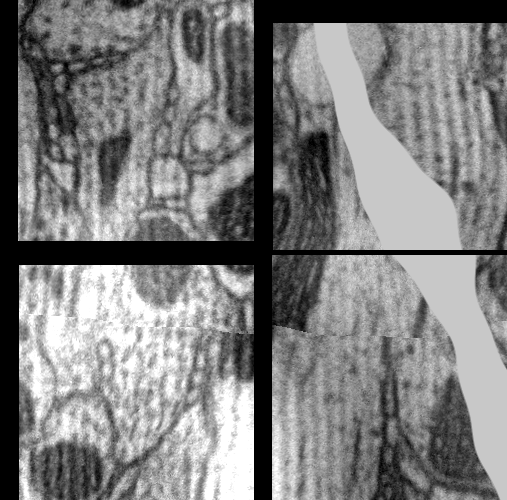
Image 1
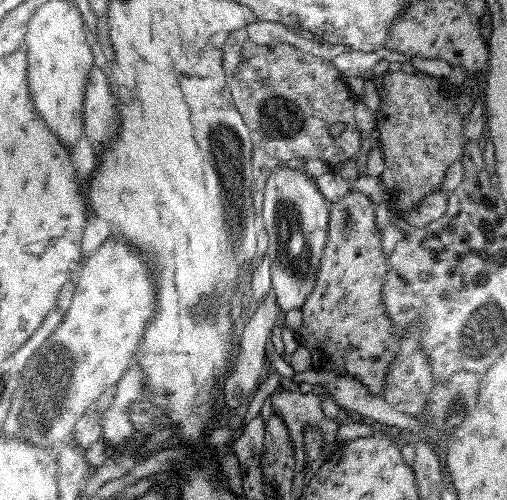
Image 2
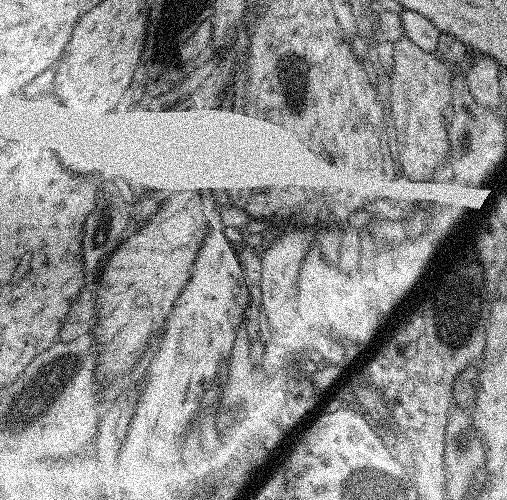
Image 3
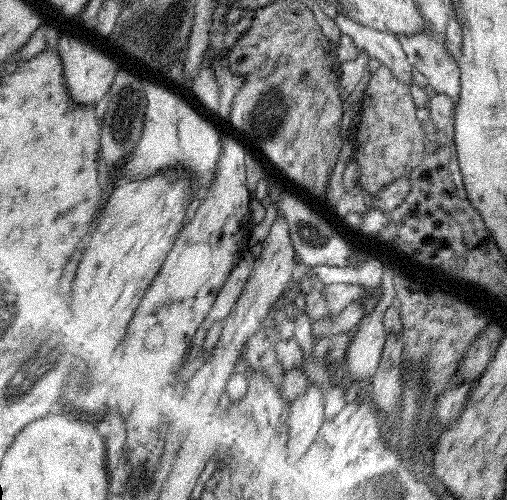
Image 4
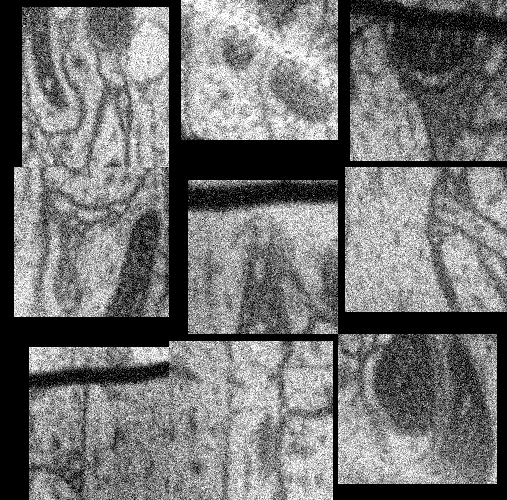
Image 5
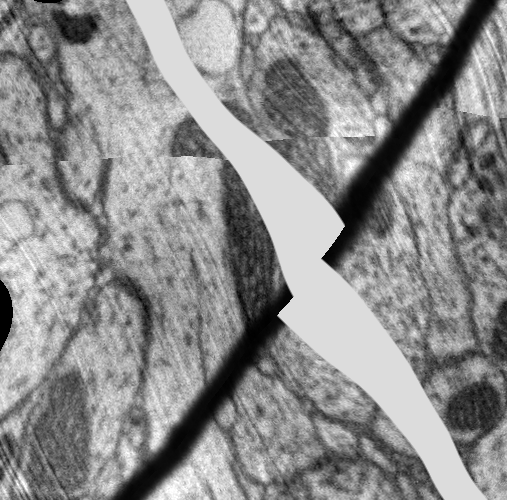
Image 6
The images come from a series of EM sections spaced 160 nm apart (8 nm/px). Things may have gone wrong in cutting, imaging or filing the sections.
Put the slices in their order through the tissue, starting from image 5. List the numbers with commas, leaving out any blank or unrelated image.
5, 1, 6, 2, 4, 3

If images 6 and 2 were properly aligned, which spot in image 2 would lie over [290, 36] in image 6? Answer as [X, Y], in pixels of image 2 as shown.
[285, 47]

